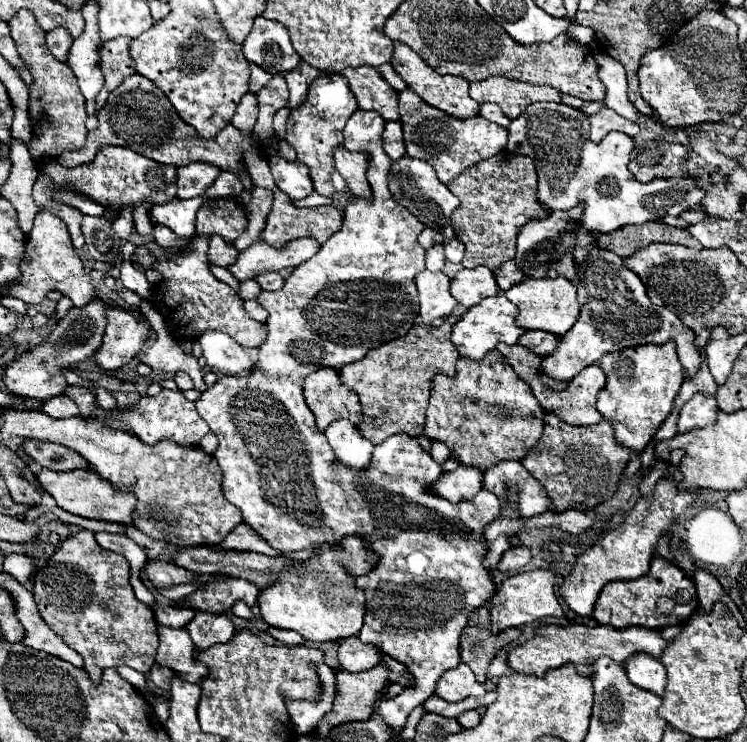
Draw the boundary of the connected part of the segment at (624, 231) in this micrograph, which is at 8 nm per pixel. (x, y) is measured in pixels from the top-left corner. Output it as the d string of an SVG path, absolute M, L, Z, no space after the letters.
M648 221L640 225L626 225L612 233L596 235L596 245L600 249L614 251L622 257L630 257L632 253L652 243L680 243L680 245L696 247L696 249L702 247L694 237L684 233L684 229L670 227L670 225L656 223L656 221Z

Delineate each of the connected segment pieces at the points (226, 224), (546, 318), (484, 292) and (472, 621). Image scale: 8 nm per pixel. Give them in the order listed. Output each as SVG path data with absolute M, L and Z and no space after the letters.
M230 197L230 201L222 199L222 201L218 201L214 207L202 207L202 209L198 211L196 235L220 235L224 241L234 243L236 237L240 237L240 233L244 233L246 225L248 225L248 223L246 223L246 211L244 211L244 207Z
M566 277L556 279L524 279L518 285L512 285L506 293L506 299L512 301L520 313L516 317L516 325L522 329L542 329L554 335L564 335L578 317L578 301L576 301L576 287Z
M488 267L462 269L450 283L452 297L464 307L474 307L478 301L486 297L496 297L500 293L496 285L496 277Z
M488 607L476 609L468 617L468 625L464 627L462 637L460 637L462 663L466 663L474 671L478 683L486 681L488 665L492 663L496 653L518 637L516 629L506 629L502 633L492 633L488 629L488 621L490 621Z

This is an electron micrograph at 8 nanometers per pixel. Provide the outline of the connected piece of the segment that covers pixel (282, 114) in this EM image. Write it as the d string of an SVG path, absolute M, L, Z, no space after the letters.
M288 107L276 111L274 115L273 129L275 131L275 136L280 140L283 140L286 136L286 119L288 119L288 115L290 115L290 109L288 109Z

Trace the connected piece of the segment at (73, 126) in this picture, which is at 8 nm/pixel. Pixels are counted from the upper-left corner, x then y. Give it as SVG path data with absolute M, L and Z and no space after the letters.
M20 9L20 13L16 13L16 17L12 17L8 25L12 29L12 39L18 47L18 53L26 61L26 65L30 65L32 77L34 77L34 85L30 89L30 105L28 105L30 123L34 131L32 141L28 143L30 155L36 161L42 161L46 157L48 159L58 157L64 151L80 151L88 135L88 129L86 129L88 113L86 113L84 95L76 85L76 75L70 71L66 63L60 63L48 51L46 33L44 29L40 29L40 25L36 25L36 17L32 17L28 9Z

